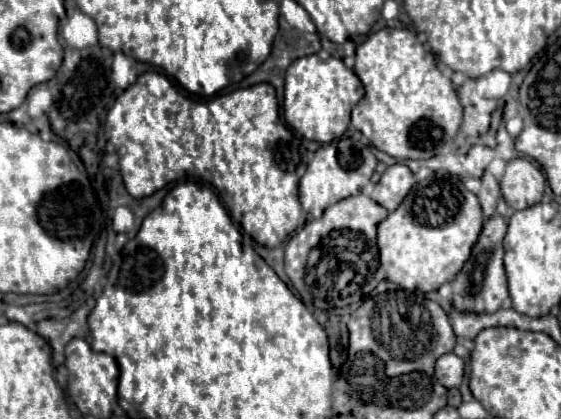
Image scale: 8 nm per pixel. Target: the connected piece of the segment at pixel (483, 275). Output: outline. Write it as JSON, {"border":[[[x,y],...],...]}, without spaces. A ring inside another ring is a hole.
{"border":[[[493,215],[485,219],[481,235],[471,251],[471,257],[459,271],[453,281],[453,307],[459,311],[477,311],[477,313],[493,313],[503,301],[509,297],[507,291],[507,275],[503,269],[503,237],[507,233],[507,221],[503,215]]]}

